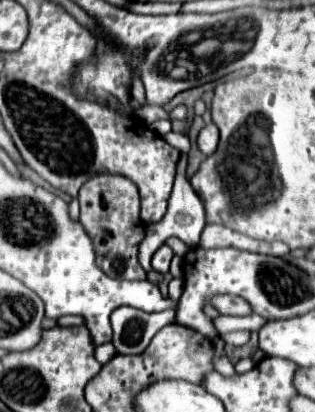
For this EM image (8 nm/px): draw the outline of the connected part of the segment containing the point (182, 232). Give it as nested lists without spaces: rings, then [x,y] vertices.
[[[180,169],[176,173],[176,181],[174,181],[174,189],[172,189],[172,195],[170,195],[170,203],[168,203],[168,211],[164,215],[164,219],[160,219],[160,223],[150,223],[146,225],[144,229],[144,239],[140,241],[140,247],[138,247],[138,261],[140,265],[146,269],[146,271],[152,271],[150,267],[150,259],[154,255],[154,251],[166,243],[168,237],[180,237],[184,239],[186,245],[196,245],[198,239],[200,239],[200,233],[206,225],[206,215],[204,215],[204,207],[198,199],[198,195],[194,193],[194,189],[190,187],[186,175],[184,175],[184,169]]]

